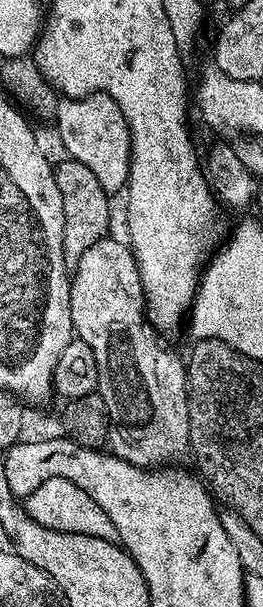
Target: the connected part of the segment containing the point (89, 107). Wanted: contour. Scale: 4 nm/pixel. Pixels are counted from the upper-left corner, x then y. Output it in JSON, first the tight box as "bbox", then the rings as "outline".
{"bbox":[57,92,131,196],"outline":[[[91,92],[82,98],[65,98],[57,106],[57,134],[61,137],[61,142],[65,145],[65,154],[70,158],[77,158],[91,172],[95,172],[99,184],[111,196],[126,189],[129,180],[129,157],[131,156],[131,136],[129,135],[129,125],[125,119],[116,99],[106,92]]]}

